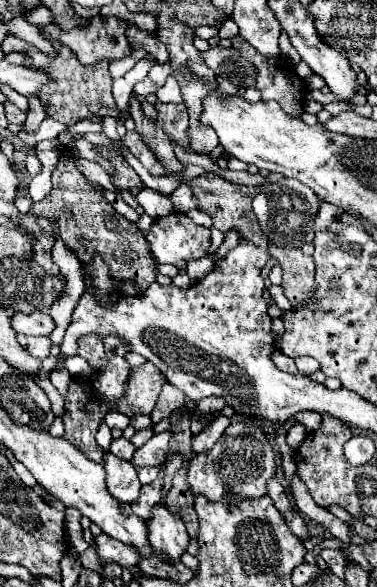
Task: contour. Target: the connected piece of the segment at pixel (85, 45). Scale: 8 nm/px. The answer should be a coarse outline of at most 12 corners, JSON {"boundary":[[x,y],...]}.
{"boundary":[[94,16],[90,24],[40,36],[68,46],[84,66],[130,56],[124,22]]}

